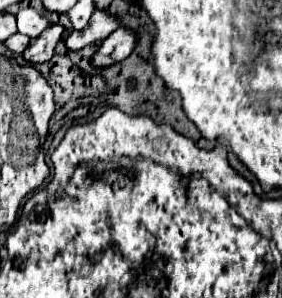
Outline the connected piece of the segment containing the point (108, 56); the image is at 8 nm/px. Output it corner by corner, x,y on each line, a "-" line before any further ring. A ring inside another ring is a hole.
117,28
111,32
99,46
99,50
91,56
91,64
95,68
107,68
125,60
135,48
135,34
127,28

